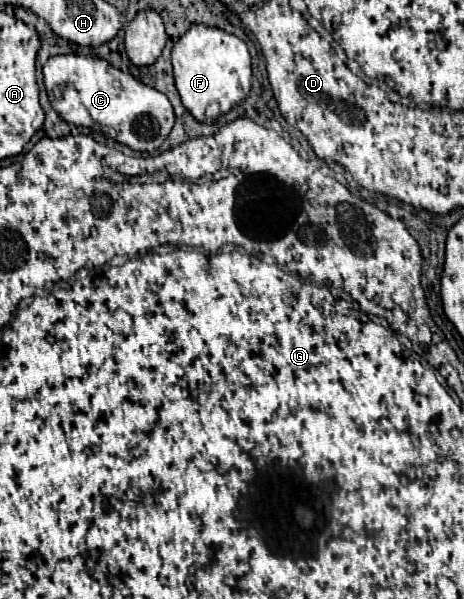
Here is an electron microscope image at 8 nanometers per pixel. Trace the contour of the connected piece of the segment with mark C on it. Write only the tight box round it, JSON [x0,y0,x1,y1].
[43,54,175,152]

